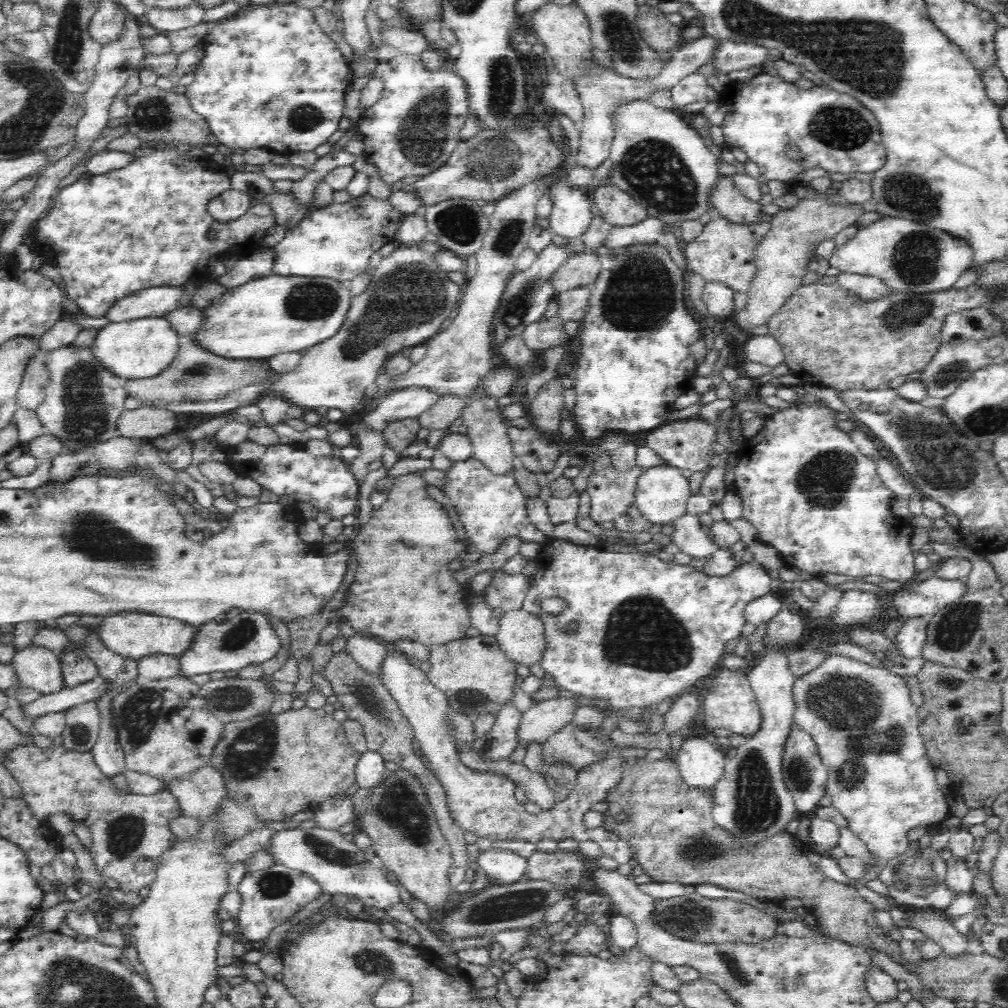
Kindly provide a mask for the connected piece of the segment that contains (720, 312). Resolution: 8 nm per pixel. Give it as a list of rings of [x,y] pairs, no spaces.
[[[708,282],[703,290],[702,300],[707,312],[716,320],[734,319],[734,291],[719,282]]]

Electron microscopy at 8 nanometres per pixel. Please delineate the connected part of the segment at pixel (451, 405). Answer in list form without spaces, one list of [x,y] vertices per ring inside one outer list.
[[[445,394],[428,411],[423,412],[419,418],[421,428],[430,428],[430,430],[440,430],[446,428],[460,416],[460,408],[464,406],[464,401],[460,397]]]

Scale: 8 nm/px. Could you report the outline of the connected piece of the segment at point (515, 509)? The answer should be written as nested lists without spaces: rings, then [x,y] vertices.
[[[474,457],[466,460],[454,460],[448,470],[444,470],[446,480],[442,484],[443,495],[454,505],[458,519],[466,531],[466,542],[463,554],[477,552],[480,559],[492,556],[503,540],[508,536],[519,536],[522,542],[537,542],[543,544],[548,539],[547,535],[528,519],[525,496],[516,484],[516,479],[511,474],[494,474],[485,464]]]

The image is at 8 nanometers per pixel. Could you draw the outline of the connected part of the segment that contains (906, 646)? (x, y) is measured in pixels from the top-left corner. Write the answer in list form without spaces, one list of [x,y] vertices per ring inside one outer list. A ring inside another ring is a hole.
[[[911,617],[905,620],[895,637],[899,655],[906,658],[917,658],[922,655],[927,642],[929,622],[928,617]]]

